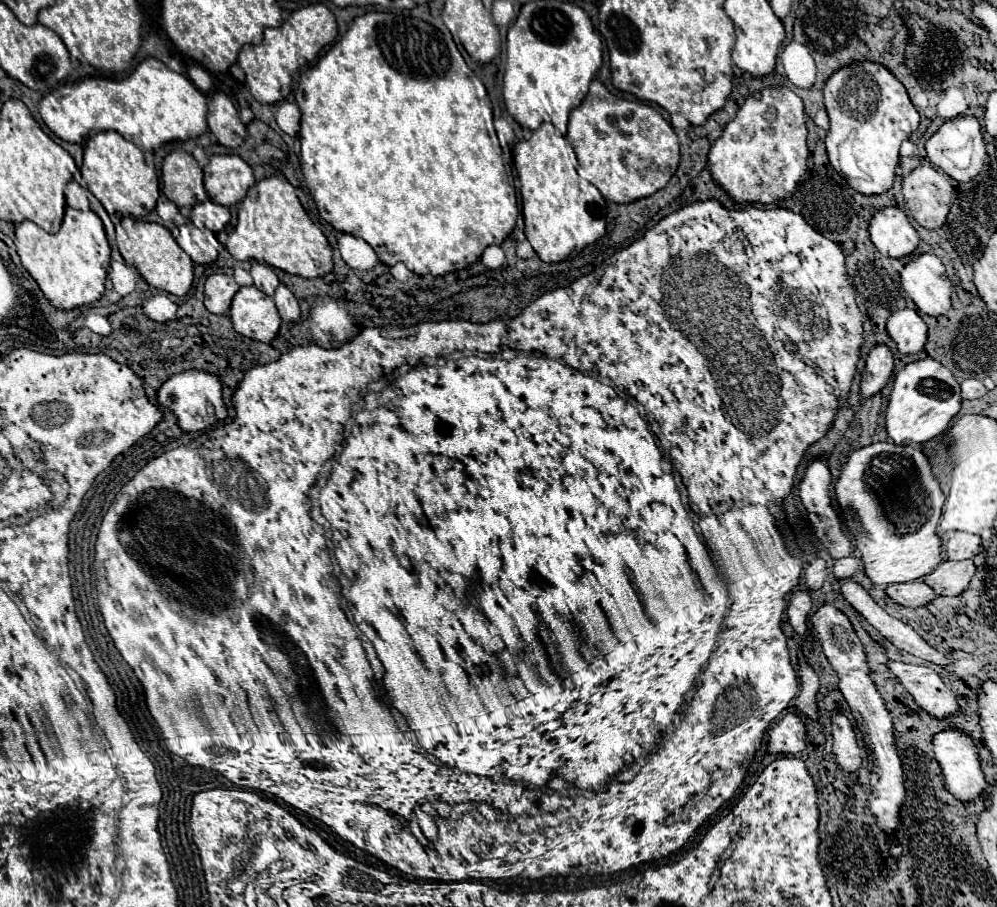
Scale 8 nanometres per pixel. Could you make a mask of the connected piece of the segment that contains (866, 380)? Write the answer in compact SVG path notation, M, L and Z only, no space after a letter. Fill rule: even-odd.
M887 345L873 347L861 373L861 395L873 397L875 393L879 393L887 385L891 371L893 371L893 355L889 347Z

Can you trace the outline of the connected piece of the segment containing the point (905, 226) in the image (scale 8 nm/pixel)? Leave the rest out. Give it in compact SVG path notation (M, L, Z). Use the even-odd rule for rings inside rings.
M885 207L877 211L869 223L873 245L881 255L901 259L915 251L919 235L899 207Z

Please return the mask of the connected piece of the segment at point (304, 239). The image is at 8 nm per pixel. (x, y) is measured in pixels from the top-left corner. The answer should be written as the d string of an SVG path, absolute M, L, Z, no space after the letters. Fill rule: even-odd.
M283 175L259 181L239 203L237 227L229 233L227 251L237 261L255 259L301 277L323 277L333 269L331 247L301 207L293 185Z

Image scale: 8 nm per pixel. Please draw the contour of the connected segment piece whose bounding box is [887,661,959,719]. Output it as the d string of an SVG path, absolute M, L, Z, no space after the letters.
M889 661L889 671L903 683L903 687L911 693L915 703L925 709L931 717L949 717L959 713L959 705L955 695L947 689L943 679L929 667L907 665L901 661Z

